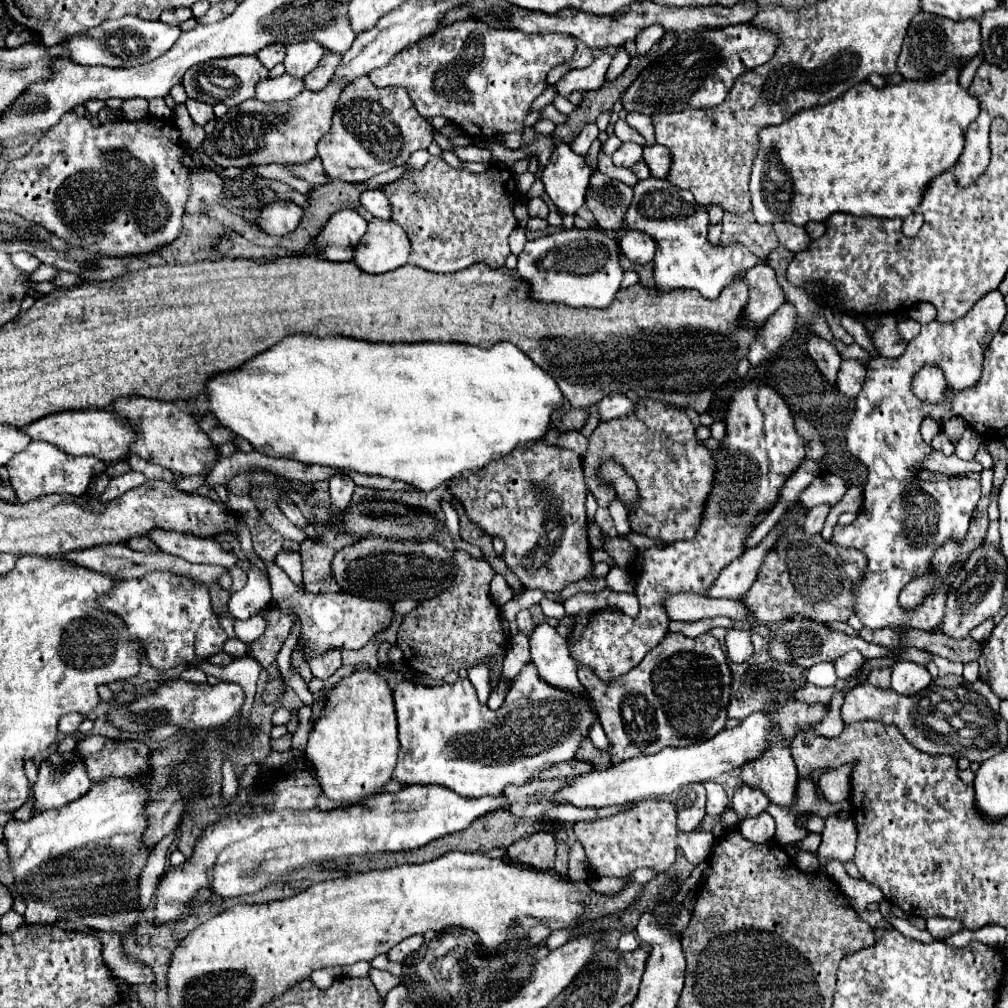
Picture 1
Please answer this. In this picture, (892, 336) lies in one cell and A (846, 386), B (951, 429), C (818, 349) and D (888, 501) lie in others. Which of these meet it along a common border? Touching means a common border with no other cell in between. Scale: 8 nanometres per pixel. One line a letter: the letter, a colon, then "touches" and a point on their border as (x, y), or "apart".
A: apart
B: apart
C: apart
D: touches (897, 356)

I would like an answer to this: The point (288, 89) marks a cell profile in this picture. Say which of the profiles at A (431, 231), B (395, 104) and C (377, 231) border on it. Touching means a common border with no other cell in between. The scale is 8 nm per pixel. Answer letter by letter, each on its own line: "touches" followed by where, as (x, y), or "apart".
A: apart
B: apart
C: apart

